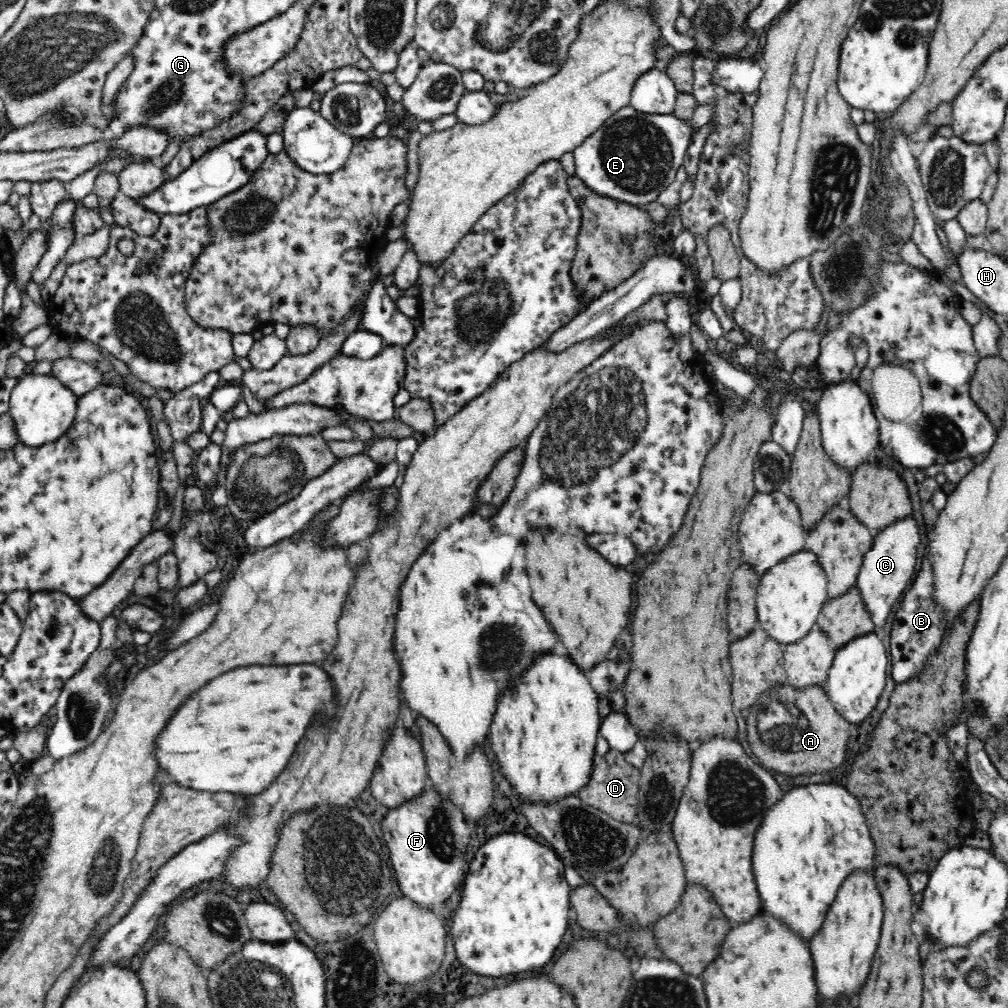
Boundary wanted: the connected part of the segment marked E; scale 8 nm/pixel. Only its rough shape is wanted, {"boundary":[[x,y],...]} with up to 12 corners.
{"boundary":[[625,106],[573,150],[590,190],[639,206],[695,130]]}

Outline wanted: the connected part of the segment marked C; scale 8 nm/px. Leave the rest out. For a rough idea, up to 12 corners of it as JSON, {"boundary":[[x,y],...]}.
{"boundary":[[913,514],[873,536],[856,585],[875,626],[914,578]]}

